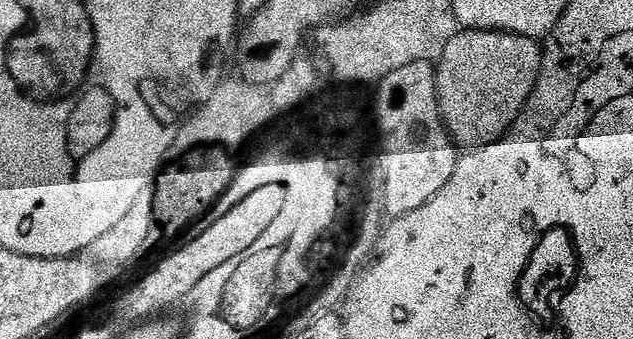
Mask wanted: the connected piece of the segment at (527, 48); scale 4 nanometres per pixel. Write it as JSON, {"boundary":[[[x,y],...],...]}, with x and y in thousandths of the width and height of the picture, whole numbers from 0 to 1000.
{"boundary":[[[763,86],[725,91],[711,118],[689,183],[692,307],[706,383],[725,431],[755,440],[788,416],[804,392],[806,372],[844,277],[856,206],[856,147],[858,136],[845,112],[814,97],[773,97]]]}

